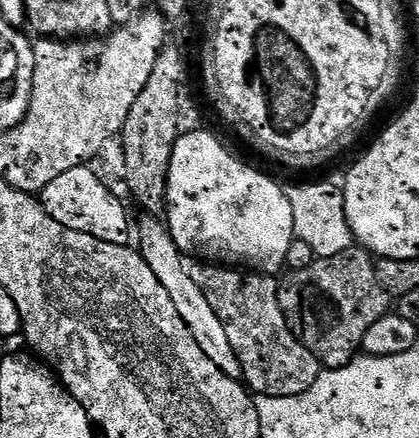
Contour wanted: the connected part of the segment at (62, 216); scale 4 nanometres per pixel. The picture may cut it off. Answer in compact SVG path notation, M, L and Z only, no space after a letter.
M89 166L70 169L67 173L56 177L40 192L40 202L48 215L65 228L88 233L89 236L107 241L108 244L128 244L130 216L125 211L125 202L110 193L106 185L92 173Z

